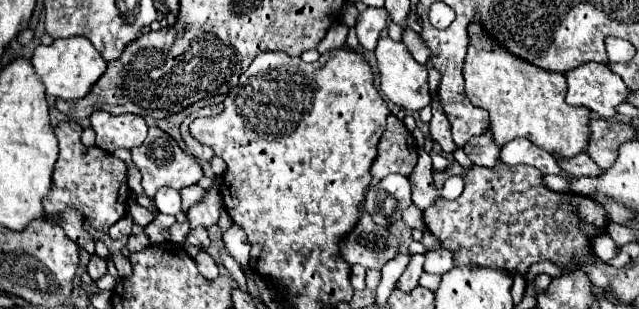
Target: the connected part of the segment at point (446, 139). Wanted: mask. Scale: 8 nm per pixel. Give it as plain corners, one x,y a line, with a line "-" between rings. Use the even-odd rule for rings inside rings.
433,95
433,101
431,101
431,111
433,111
433,119
429,121
429,133
431,137
441,145
441,149
445,153
455,153
457,145
453,143
451,139
451,129
449,129
449,121
441,109
441,103
439,103
439,97

